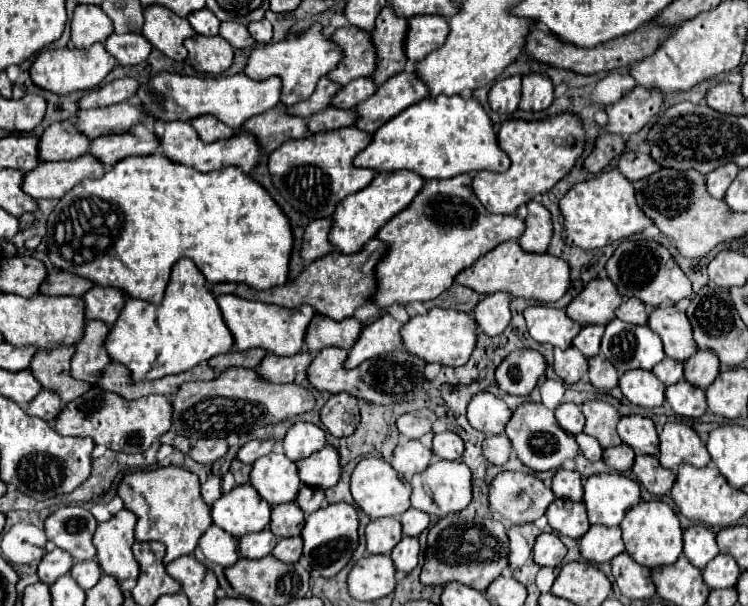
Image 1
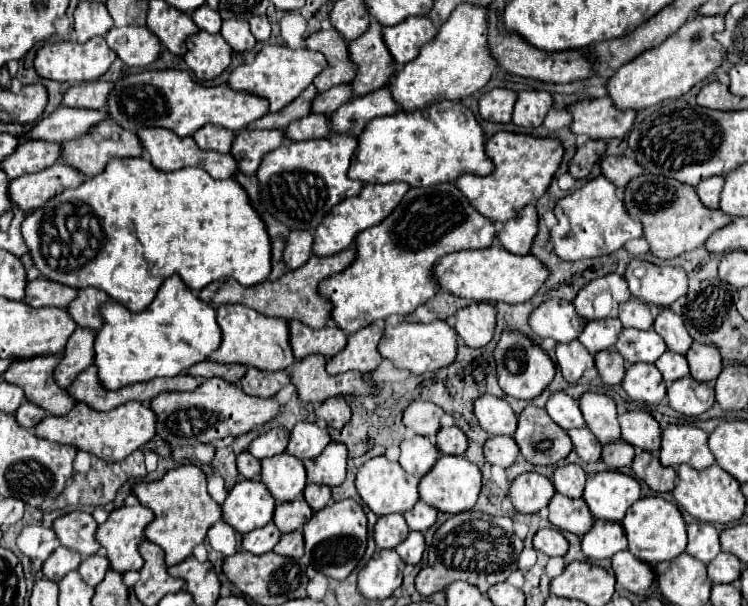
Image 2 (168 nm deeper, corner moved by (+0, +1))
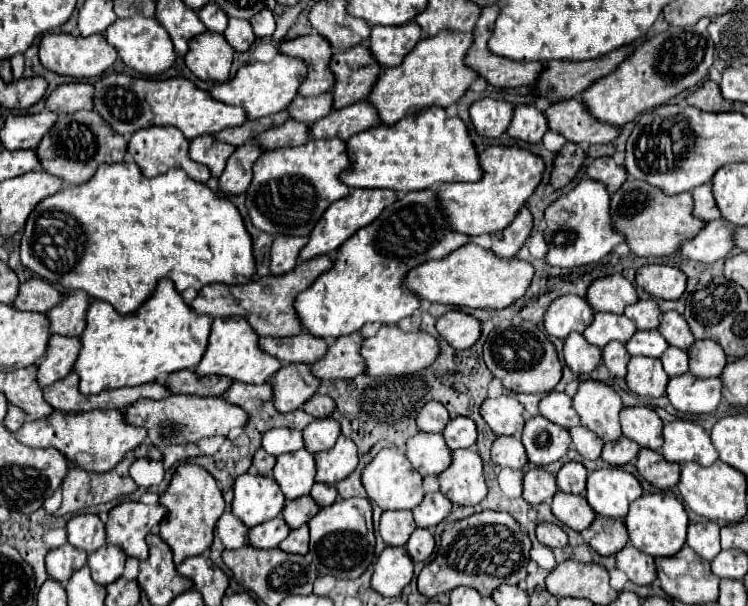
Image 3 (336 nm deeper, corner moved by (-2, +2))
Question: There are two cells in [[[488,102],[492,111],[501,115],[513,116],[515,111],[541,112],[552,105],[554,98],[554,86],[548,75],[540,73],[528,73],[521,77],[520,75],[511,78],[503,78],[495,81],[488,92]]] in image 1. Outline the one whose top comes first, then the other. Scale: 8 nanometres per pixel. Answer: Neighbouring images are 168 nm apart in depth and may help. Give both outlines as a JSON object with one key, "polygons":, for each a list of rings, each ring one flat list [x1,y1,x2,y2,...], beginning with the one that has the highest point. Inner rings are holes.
{"polygons":[[[528,73,522,77,519,110,541,112,548,109,554,99,554,86,548,75]],[[515,75,493,83,487,97,492,111,509,117,513,116,513,113,518,110,521,99,521,81,522,77]]]}

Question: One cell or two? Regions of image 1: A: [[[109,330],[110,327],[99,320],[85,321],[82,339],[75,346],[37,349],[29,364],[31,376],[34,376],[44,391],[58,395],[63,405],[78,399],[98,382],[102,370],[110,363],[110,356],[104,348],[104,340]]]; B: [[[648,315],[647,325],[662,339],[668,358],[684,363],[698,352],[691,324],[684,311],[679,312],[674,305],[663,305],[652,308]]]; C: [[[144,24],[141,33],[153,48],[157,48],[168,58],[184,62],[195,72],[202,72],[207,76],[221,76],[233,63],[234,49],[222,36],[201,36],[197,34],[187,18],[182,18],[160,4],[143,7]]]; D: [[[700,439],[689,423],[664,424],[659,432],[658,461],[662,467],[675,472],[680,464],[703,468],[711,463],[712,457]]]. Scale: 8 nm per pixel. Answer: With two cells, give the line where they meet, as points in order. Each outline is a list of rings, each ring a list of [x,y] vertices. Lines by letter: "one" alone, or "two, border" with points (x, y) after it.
A: two, border (74, 346), (69, 373), (75, 379), (88, 382), (91, 385)
B: one
C: two, border (196, 34), (189, 37), (183, 43), (186, 50), (184, 61)
D: one

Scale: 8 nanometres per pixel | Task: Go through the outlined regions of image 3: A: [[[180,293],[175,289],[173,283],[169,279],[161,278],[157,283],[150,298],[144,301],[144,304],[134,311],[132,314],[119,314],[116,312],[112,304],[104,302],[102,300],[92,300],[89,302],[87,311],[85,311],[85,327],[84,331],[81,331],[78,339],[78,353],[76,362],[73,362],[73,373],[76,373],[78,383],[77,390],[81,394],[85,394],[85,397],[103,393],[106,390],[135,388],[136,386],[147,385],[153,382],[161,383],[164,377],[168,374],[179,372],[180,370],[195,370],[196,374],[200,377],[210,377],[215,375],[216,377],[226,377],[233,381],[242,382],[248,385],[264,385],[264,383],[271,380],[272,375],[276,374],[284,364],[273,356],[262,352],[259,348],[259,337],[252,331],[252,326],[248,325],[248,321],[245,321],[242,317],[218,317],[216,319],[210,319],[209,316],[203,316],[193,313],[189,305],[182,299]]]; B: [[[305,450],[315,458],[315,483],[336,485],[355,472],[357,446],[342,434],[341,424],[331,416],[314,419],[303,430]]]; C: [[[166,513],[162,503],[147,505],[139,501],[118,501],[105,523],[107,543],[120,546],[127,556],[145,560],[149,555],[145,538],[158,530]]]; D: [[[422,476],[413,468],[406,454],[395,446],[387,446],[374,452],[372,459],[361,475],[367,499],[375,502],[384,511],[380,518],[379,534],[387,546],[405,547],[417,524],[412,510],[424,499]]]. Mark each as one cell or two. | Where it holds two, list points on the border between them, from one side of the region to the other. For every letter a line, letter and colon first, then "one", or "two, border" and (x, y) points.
A: two, border (212, 320), (203, 356), (194, 366), (194, 369)
B: two, border (341, 433), (332, 447), (313, 454)
C: one
D: two, border (384, 511), (396, 509), (409, 509), (411, 511)

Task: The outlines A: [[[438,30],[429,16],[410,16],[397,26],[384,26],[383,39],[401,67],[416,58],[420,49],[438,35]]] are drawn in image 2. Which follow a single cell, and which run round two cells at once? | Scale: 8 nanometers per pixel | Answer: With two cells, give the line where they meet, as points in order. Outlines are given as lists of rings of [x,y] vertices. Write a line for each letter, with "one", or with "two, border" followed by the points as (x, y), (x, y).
A: one

